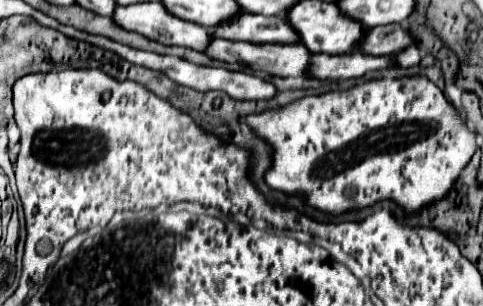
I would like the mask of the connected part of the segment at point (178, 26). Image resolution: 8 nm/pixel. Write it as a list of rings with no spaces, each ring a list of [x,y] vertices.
[[[154,1],[134,3],[134,5],[118,5],[112,13],[112,21],[132,33],[140,33],[146,39],[158,41],[162,45],[178,45],[178,47],[190,47],[196,51],[204,51],[204,45],[212,39],[212,35],[202,25],[192,25],[192,21],[180,21],[178,17],[172,17],[170,13],[164,13],[164,7]]]

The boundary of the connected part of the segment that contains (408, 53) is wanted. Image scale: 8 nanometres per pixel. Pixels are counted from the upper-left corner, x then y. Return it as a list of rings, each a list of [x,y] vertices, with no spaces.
[[[408,45],[406,49],[402,49],[402,51],[398,53],[396,61],[398,61],[398,65],[400,65],[400,67],[404,67],[404,69],[418,65],[418,63],[420,63],[420,53],[418,53],[418,47],[416,47],[416,45]]]

